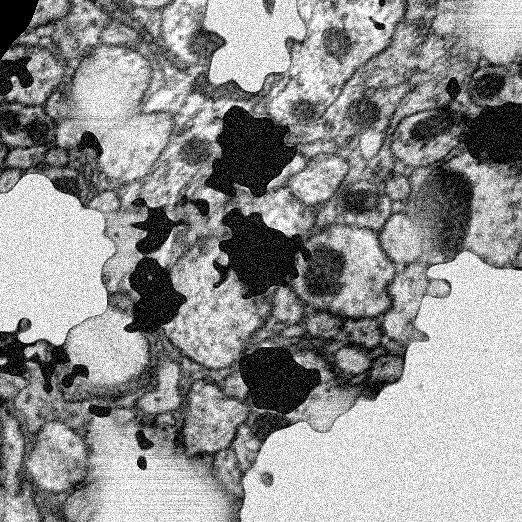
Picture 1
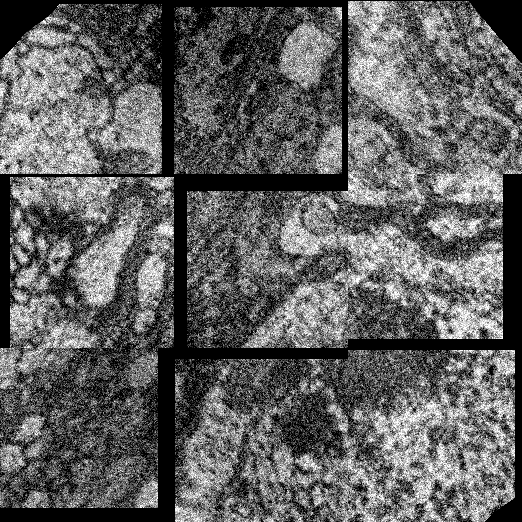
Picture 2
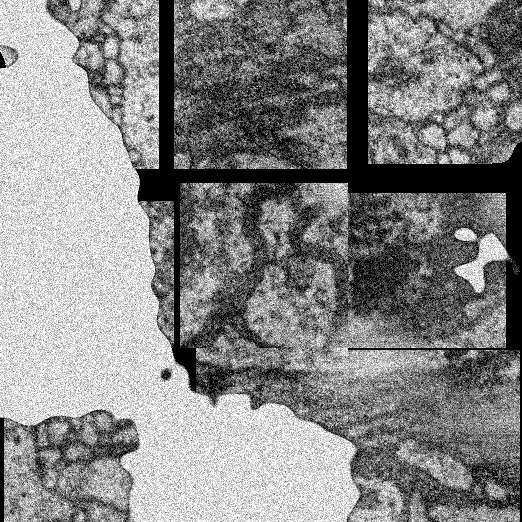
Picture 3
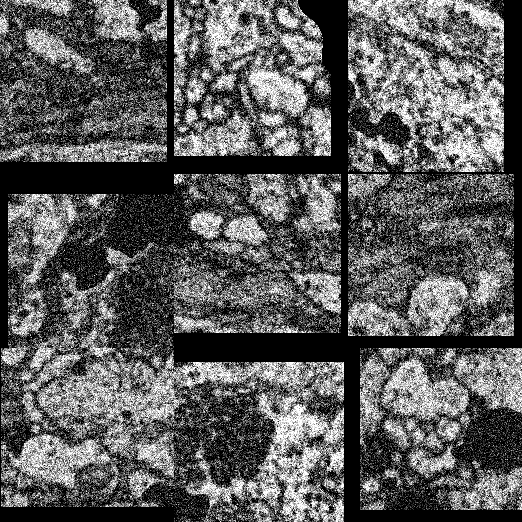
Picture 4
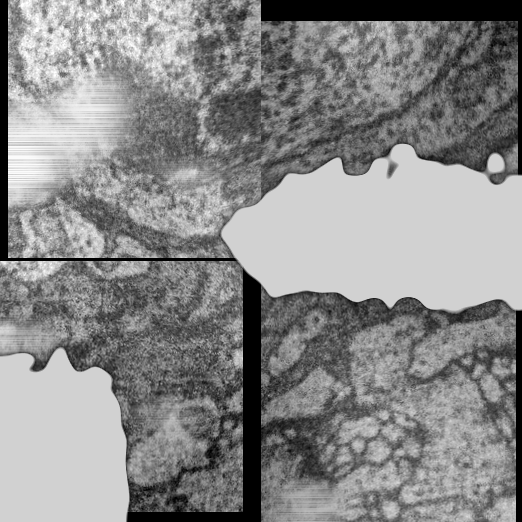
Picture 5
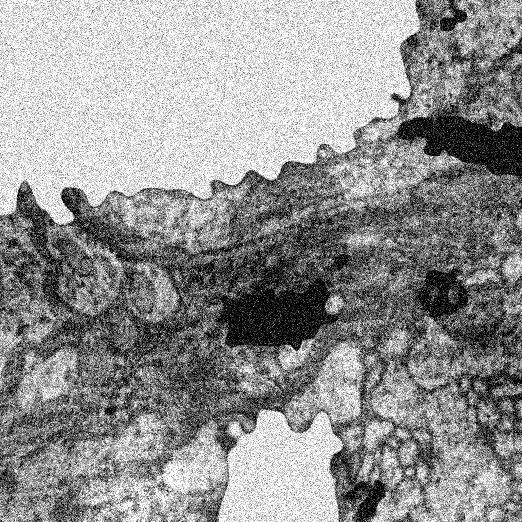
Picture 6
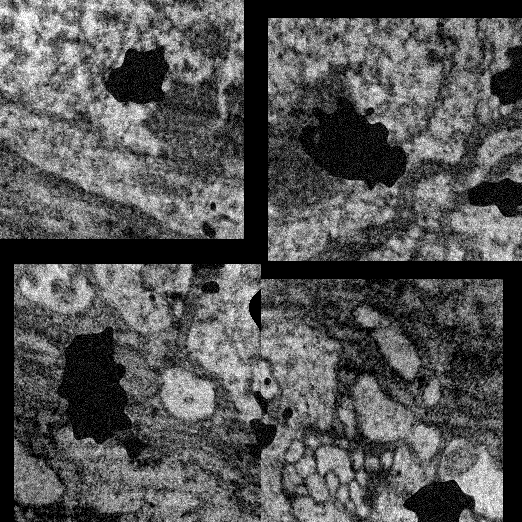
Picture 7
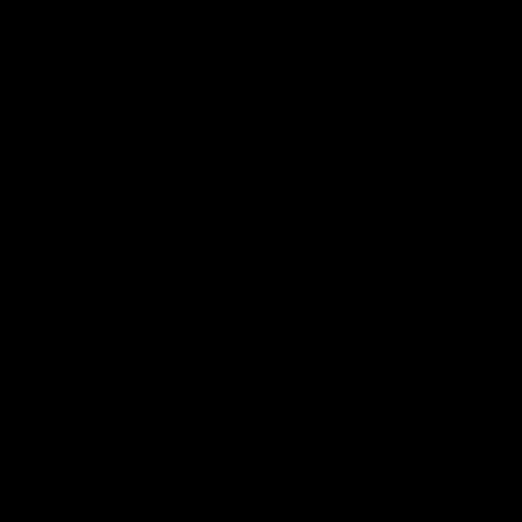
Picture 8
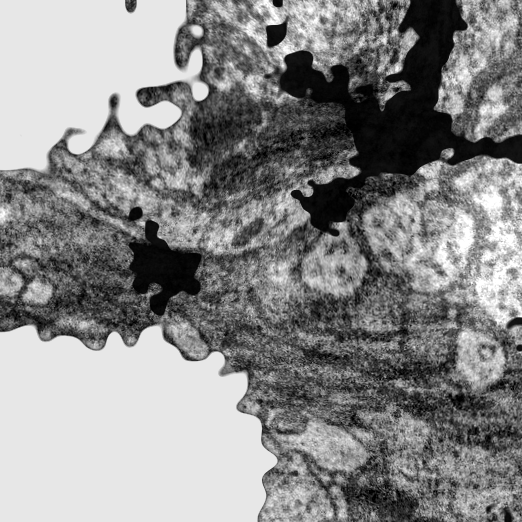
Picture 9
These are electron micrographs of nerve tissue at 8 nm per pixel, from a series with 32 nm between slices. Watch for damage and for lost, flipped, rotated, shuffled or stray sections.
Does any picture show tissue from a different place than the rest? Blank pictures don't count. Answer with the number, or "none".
1

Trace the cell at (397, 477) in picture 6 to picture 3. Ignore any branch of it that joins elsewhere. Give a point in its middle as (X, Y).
(76, 451)

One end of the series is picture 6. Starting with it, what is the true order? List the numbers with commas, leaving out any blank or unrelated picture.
6, 2, 5, 7, 4, 9, 3

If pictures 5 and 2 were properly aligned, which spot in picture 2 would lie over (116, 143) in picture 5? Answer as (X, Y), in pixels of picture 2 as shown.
(386, 303)

